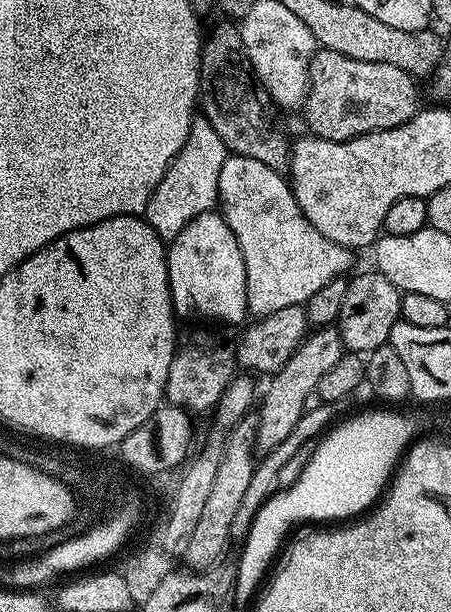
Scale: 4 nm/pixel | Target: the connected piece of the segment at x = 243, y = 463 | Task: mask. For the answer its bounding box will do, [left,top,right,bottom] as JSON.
[183,416,257,568]

